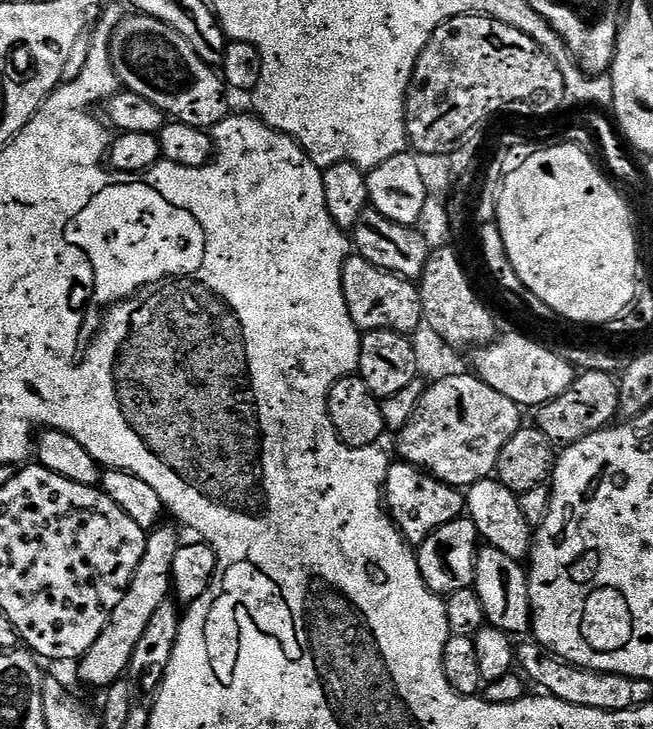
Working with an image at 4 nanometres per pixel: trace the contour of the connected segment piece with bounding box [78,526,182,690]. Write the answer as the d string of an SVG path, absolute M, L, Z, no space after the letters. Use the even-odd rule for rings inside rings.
M167 526L151 529L147 537L142 562L138 562L138 570L124 592L122 602L114 606L107 626L102 630L102 634L98 634L98 642L94 642L94 646L90 646L90 650L78 661L81 682L92 688L107 690L115 680L121 679L127 673L134 646L138 646L138 641L142 639L154 610L158 610L158 606L162 606L162 602L169 599L174 554L180 549L181 537L176 537L175 530Z

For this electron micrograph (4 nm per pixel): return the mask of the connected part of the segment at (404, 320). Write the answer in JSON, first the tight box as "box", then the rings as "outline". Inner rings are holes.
{"box":[342,254,424,334],"outline":[[[358,254],[349,255],[342,270],[342,294],[346,294],[346,306],[350,310],[350,318],[354,318],[357,328],[361,333],[374,330],[390,330],[391,332],[403,332],[413,334],[424,324],[424,311],[422,310],[422,298],[419,287],[413,281],[404,279],[403,276],[395,276],[393,272],[382,270],[366,258]]]}

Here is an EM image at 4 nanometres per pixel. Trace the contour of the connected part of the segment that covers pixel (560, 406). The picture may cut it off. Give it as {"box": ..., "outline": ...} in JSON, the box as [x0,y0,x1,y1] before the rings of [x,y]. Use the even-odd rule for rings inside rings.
{"box":[534,371,619,446],"outline":[[[581,371],[570,390],[566,390],[566,394],[558,394],[558,398],[535,409],[534,424],[542,430],[542,434],[546,434],[546,438],[552,440],[553,444],[567,446],[609,427],[617,419],[619,410],[619,379],[610,373]]]}

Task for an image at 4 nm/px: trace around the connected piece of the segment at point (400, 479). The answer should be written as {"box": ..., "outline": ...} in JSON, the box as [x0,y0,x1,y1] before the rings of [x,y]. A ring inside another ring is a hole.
{"box":[384,462,466,546],"outline":[[[392,462],[388,465],[388,473],[384,479],[384,506],[388,517],[396,523],[396,529],[403,534],[404,539],[409,544],[418,546],[422,542],[426,542],[426,538],[430,538],[430,534],[434,534],[434,530],[446,526],[446,522],[461,519],[466,508],[466,496],[461,489],[443,484],[440,480],[434,479],[429,472],[422,472],[412,464]]]}

